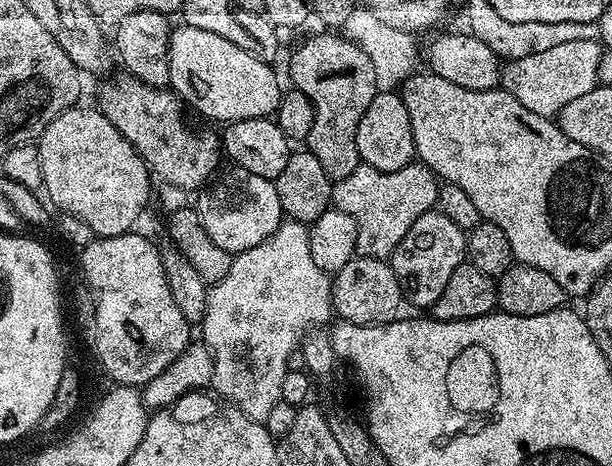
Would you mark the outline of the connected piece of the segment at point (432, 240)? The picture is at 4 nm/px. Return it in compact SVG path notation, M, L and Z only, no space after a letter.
M430 211L415 219L411 231L403 235L399 247L395 247L391 264L399 279L401 296L406 302L414 305L414 310L428 310L447 291L447 283L451 275L455 275L455 267L459 267L467 257L466 230L455 227L447 215L440 211Z

